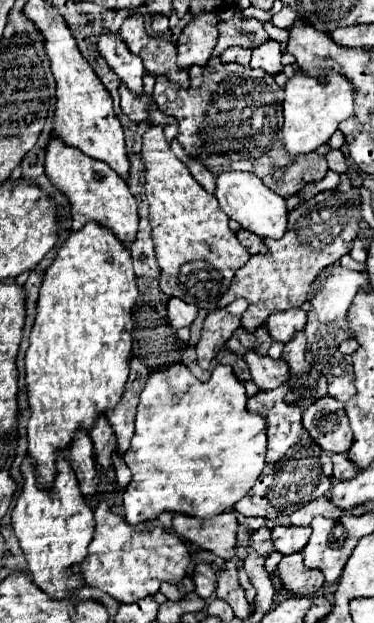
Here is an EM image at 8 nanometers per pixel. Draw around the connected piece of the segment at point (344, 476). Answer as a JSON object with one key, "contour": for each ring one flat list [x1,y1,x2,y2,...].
{"contour":[[331,455,333,461,333,479,335,481,347,481,357,475,357,467,347,461,347,455]]}

